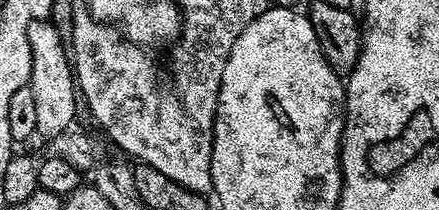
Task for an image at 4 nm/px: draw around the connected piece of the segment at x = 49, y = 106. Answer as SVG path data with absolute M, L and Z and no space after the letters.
M52 20L33 21L29 24L27 39L31 39L31 75L29 90L35 95L36 136L54 139L62 133L68 133L77 121L76 101L79 90L75 80L75 69L71 64L70 54L65 53Z

